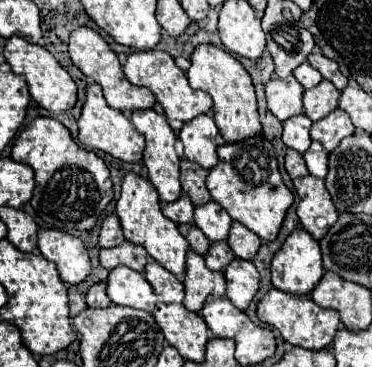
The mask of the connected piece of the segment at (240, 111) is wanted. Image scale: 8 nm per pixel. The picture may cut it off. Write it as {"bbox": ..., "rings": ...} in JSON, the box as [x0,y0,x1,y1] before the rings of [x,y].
{"bbox":[186,45,262,143],"rings":[[[200,45],[194,49],[190,63],[192,65],[186,73],[190,87],[202,89],[210,93],[210,97],[214,99],[214,121],[218,125],[218,131],[224,143],[238,143],[238,141],[244,141],[248,137],[262,133],[254,85],[252,85],[248,71],[240,65],[240,61],[236,61],[224,49],[218,49],[214,45]]]}

